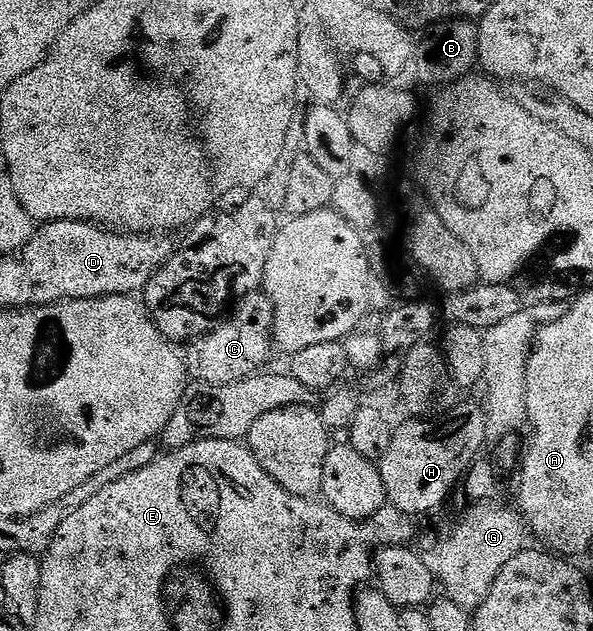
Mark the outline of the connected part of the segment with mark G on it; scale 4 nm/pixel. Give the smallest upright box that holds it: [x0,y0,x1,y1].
[436,502,524,614]

